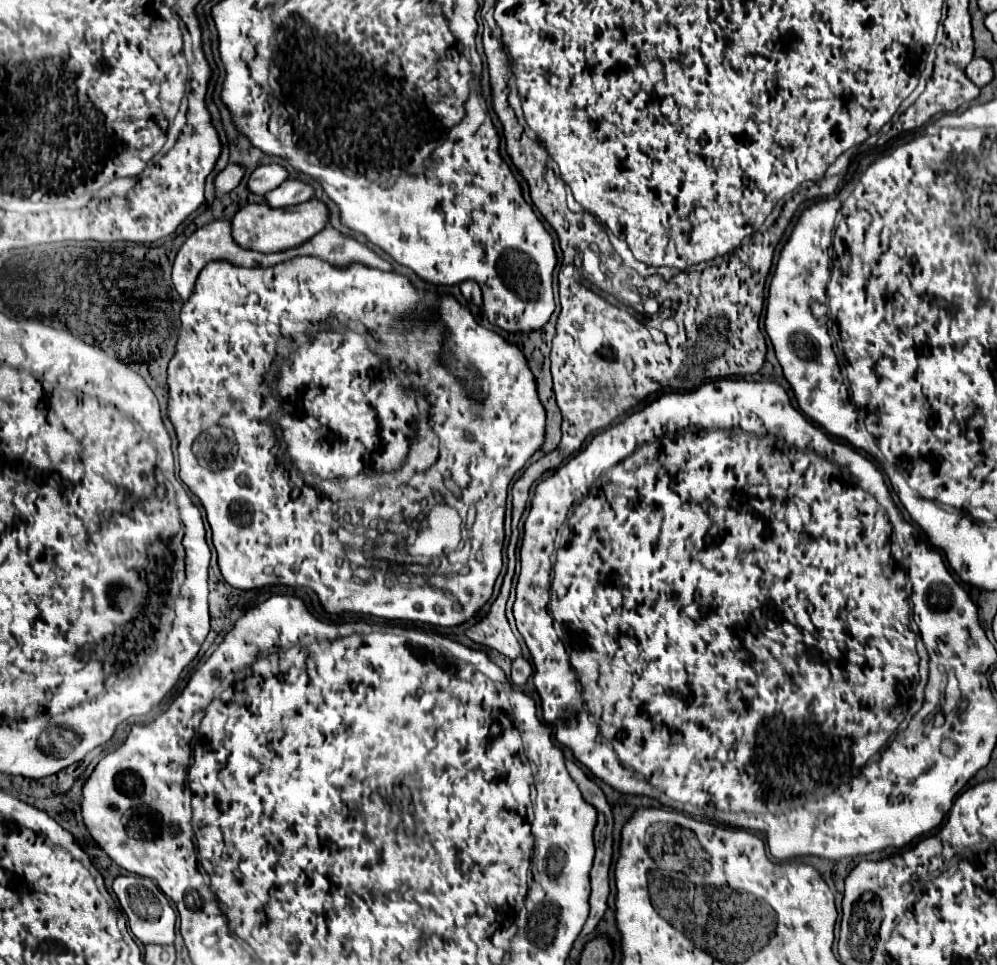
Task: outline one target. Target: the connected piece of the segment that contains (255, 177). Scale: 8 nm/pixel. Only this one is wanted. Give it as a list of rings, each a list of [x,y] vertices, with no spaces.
[[[268,164],[268,166],[258,166],[250,178],[248,178],[248,190],[254,194],[264,194],[272,188],[276,188],[276,184],[282,184],[288,178],[288,172],[284,166],[280,164]]]

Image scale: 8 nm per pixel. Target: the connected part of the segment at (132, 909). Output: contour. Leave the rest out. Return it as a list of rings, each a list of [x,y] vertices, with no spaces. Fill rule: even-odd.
[[[118,876],[112,884],[112,890],[120,902],[122,912],[128,918],[128,926],[132,934],[142,942],[142,944],[172,944],[174,942],[174,926],[176,926],[176,912],[166,900],[166,896],[158,890],[158,886],[140,876]],[[150,902],[150,906],[148,906]],[[156,904],[156,906],[154,906]]]

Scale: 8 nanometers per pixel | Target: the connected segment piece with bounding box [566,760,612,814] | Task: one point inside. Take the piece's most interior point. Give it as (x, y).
(592, 794)

